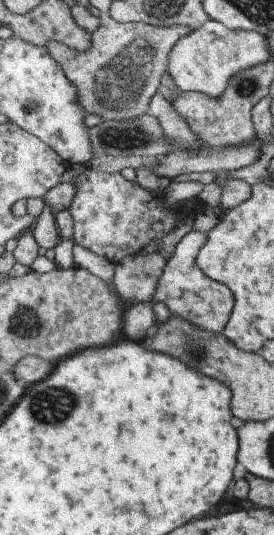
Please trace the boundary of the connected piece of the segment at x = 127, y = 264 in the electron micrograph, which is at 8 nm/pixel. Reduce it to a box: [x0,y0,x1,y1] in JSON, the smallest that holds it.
[115,251,167,303]

